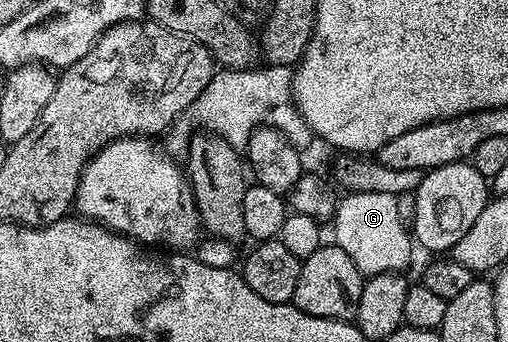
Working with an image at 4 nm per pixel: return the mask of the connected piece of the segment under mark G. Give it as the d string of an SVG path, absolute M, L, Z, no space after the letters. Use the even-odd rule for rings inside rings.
M347 192L338 199L333 219L334 245L339 246L341 252L345 252L345 256L349 256L349 260L353 260L353 264L357 264L357 268L364 276L403 272L411 262L413 234L405 221L405 214L399 211L399 203L401 202L398 197L382 192L361 192L360 194Z

